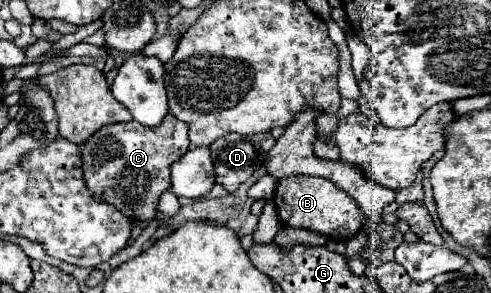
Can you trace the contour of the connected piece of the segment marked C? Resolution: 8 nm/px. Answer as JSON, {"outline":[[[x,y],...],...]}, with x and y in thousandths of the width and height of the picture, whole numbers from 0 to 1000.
{"outline":[[[336,396],[328,430],[299,437],[275,410],[251,416],[251,423],[226,423],[218,437],[206,437],[177,491],[165,498],[169,519],[169,594],[177,642],[185,662],[218,683],[234,710],[246,710],[255,737],[271,737],[283,758],[308,758],[320,730],[320,689],[324,669],[348,642],[348,560],[360,553],[377,519],[385,512],[385,471],[381,471],[381,423],[352,410],[352,396]]]}

